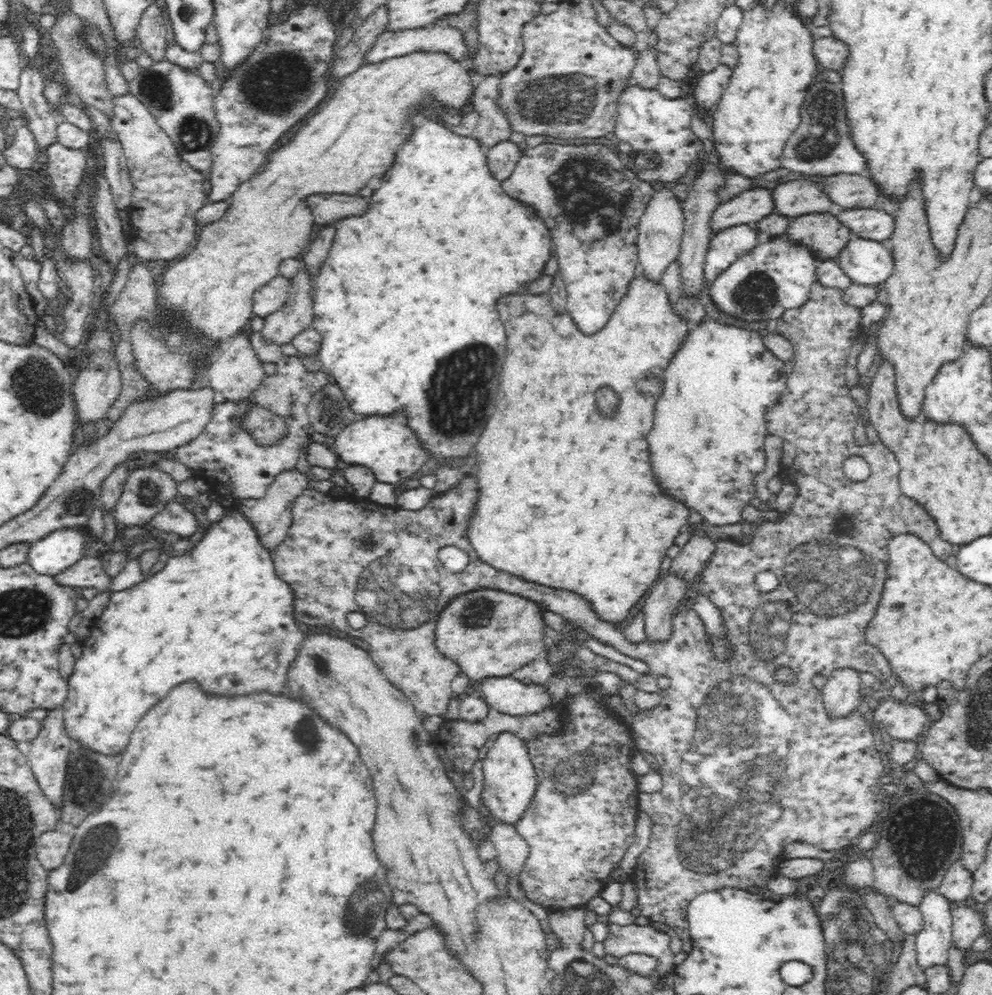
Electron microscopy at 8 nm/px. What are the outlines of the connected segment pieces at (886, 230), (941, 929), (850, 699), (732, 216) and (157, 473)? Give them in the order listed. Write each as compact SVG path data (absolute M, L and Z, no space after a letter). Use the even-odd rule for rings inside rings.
M877 206L842 209L835 216L858 238L881 243L894 235L894 216Z
M929 890L922 902L919 902L918 907L923 916L923 927L921 931L918 931L918 934L911 937L916 947L918 966L925 969L931 966L946 965L949 950L953 947L950 901L939 890Z
M852 667L837 668L829 674L821 693L825 712L832 720L864 708L865 699L860 695L860 674Z
M762 187L752 188L720 202L710 218L710 227L713 228L713 232L719 233L731 226L755 224L774 212L772 191Z
M156 465L140 467L132 470L122 490L120 502L114 511L115 524L118 529L126 529L149 523L154 517L162 513L167 502L174 501L178 492L176 481L168 473L158 469Z

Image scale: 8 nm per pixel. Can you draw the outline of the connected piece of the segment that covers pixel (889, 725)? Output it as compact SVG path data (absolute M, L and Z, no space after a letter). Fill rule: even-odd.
M894 697L884 700L874 710L876 722L882 724L882 732L887 740L920 741L928 727L928 714L907 701L898 701Z

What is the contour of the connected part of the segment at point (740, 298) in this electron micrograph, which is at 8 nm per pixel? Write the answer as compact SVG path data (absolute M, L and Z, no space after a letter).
M788 236L763 239L750 253L736 260L722 275L706 285L704 290L712 301L730 316L747 322L780 318L788 309L800 308L810 300L811 288L817 281L818 259L808 246L788 240Z

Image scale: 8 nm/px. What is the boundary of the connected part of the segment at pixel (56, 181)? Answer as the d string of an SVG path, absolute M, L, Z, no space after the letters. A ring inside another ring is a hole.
M56 142L46 150L47 162L43 165L44 175L55 192L56 200L72 201L78 184L86 170L85 149L74 150Z

